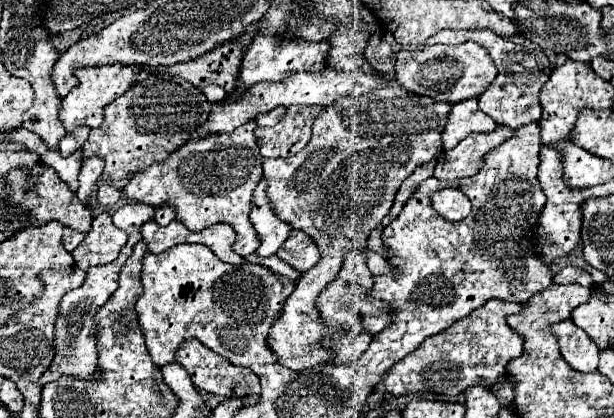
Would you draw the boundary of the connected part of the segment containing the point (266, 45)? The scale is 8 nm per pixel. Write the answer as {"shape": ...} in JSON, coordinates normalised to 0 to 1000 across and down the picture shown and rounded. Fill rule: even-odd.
{"shape":[[[425,84],[425,89],[415,89],[406,117],[399,122],[399,141],[393,151],[393,194],[399,208],[412,208],[415,199],[464,189],[474,175],[493,170],[520,175],[529,165],[529,151],[526,151],[529,127],[533,127],[533,98],[490,103],[490,98],[454,98],[454,93],[438,93],[435,84]]]}

